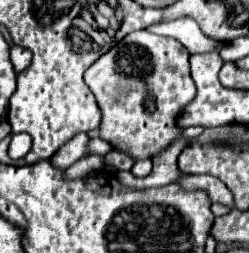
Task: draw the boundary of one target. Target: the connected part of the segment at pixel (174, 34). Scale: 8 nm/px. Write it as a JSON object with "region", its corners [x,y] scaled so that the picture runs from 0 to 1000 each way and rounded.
{"region":[[[751,71],[695,79],[695,87],[647,87],[647,95],[598,103],[590,119],[719,158],[751,190],[763,217],[888,206],[888,190],[896,190],[896,174],[880,174],[871,158],[847,158],[839,142],[819,138],[783,79],[751,79]]]}

